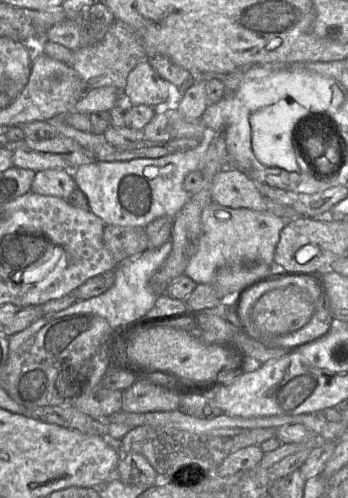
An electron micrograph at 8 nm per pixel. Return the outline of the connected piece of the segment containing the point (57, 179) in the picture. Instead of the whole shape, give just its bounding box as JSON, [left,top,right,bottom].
[31,169,77,198]

